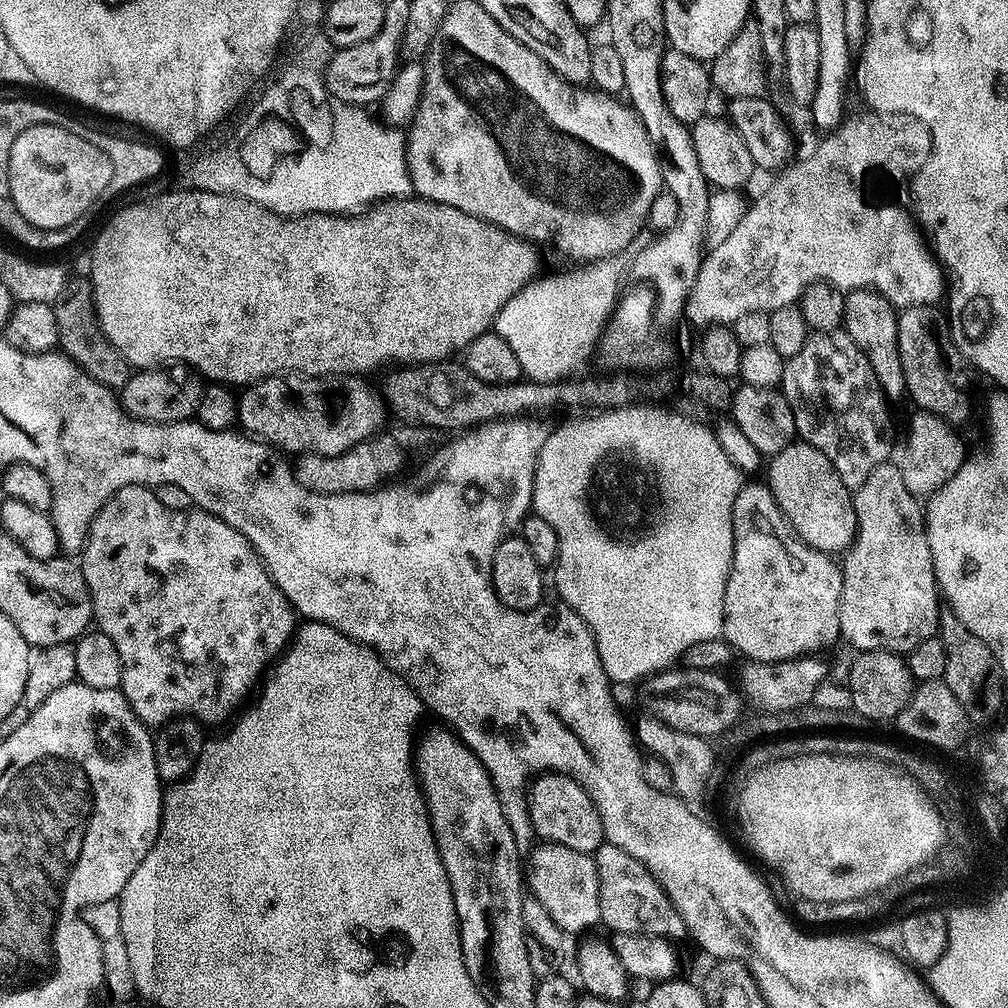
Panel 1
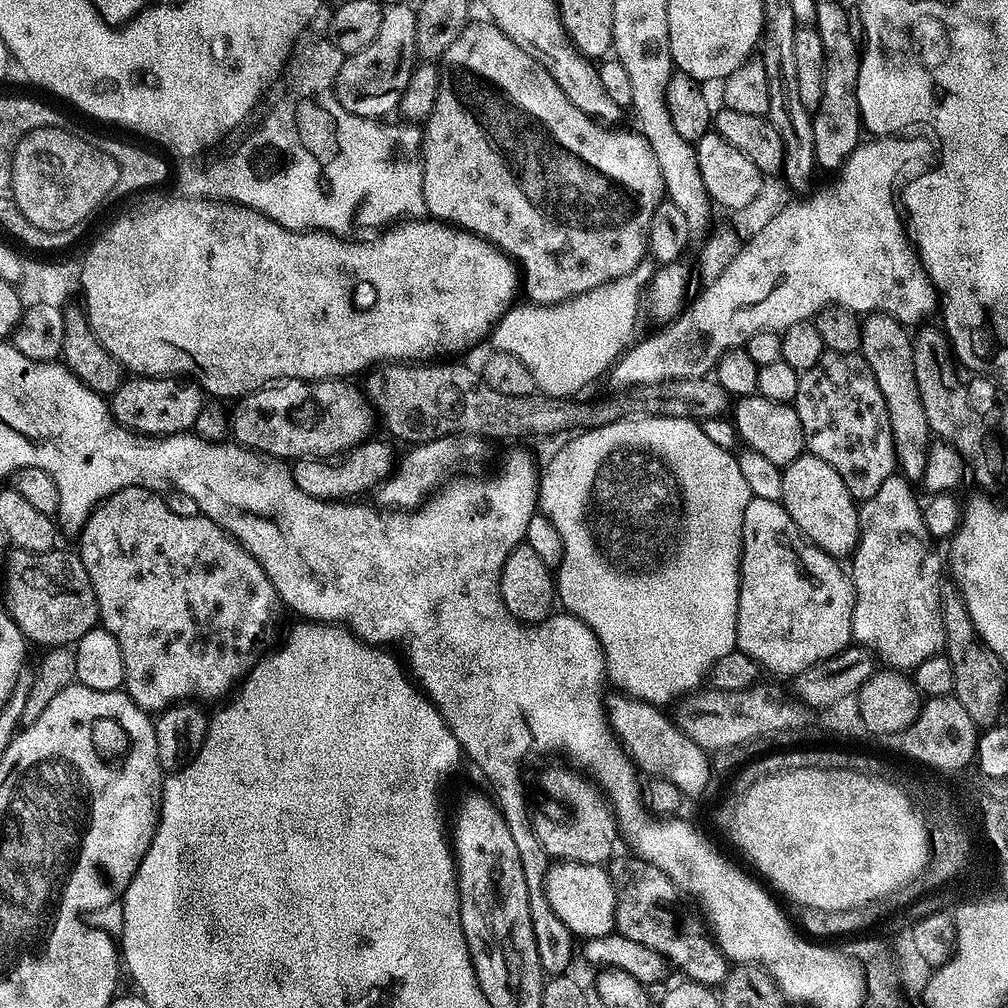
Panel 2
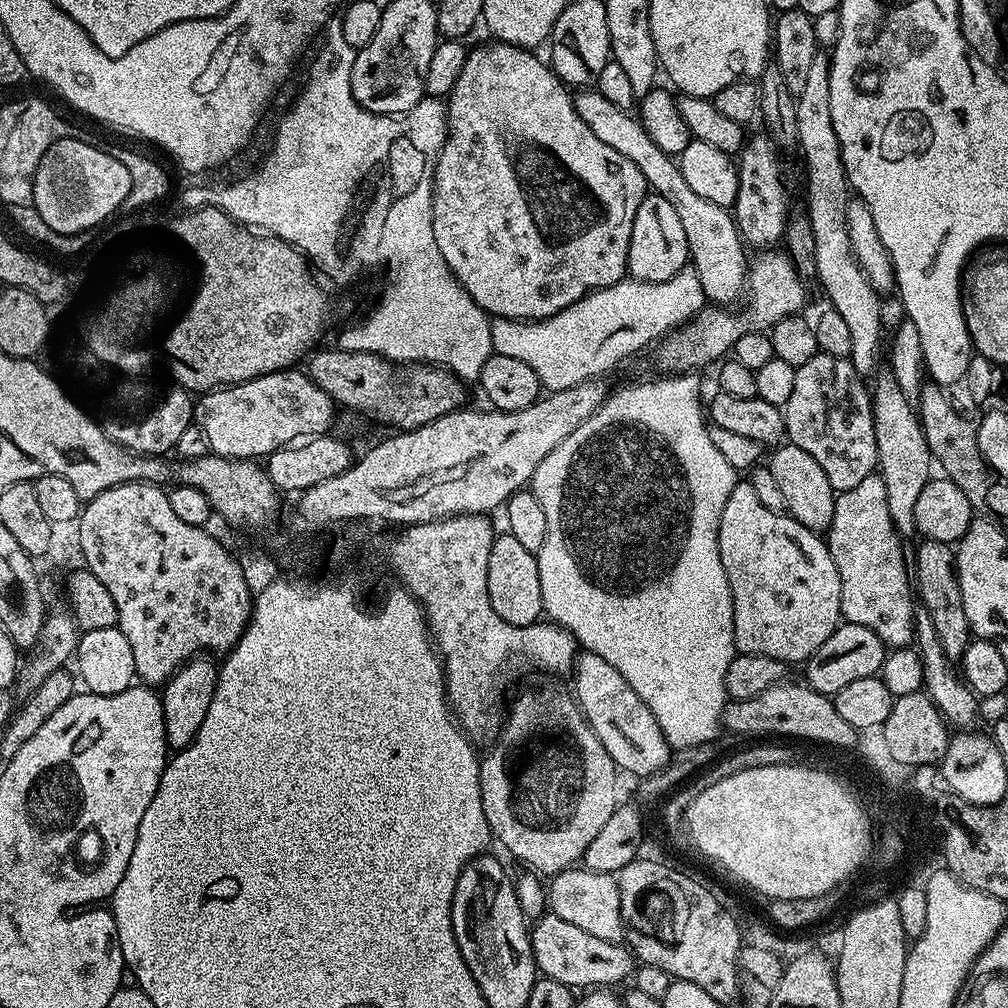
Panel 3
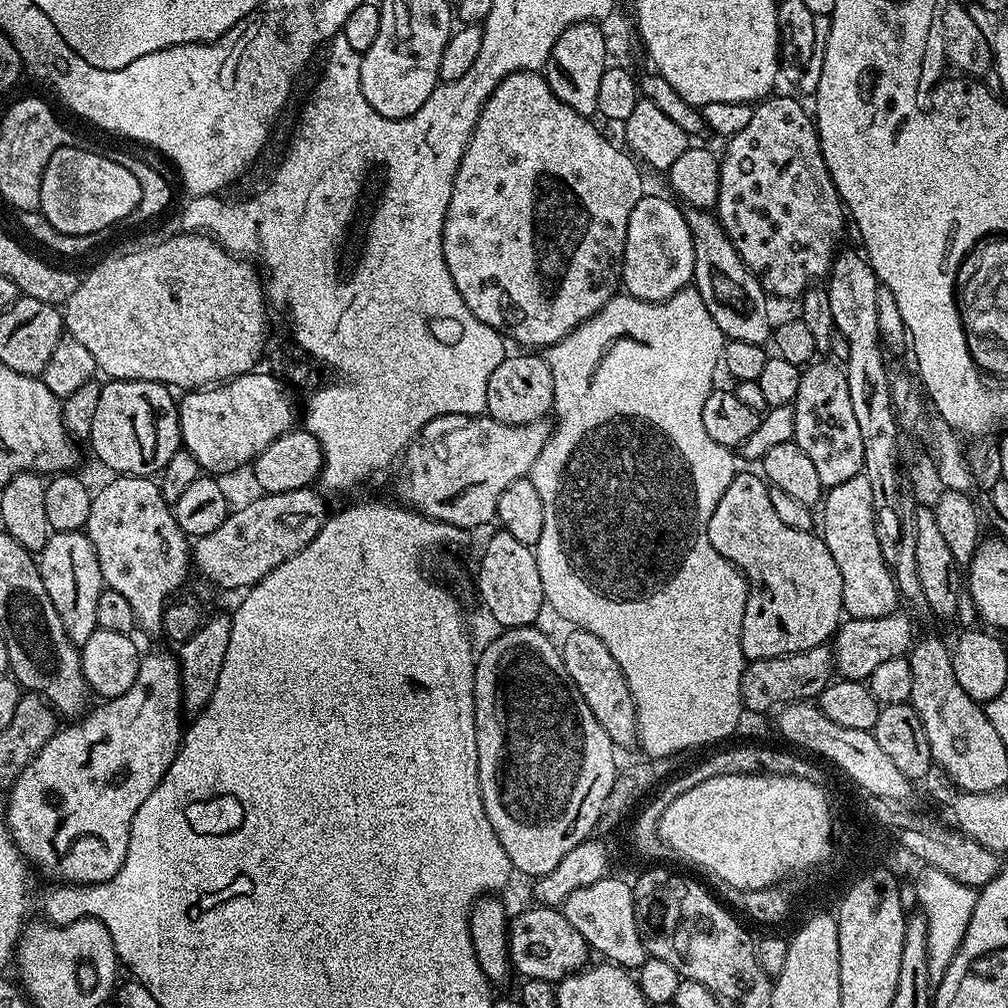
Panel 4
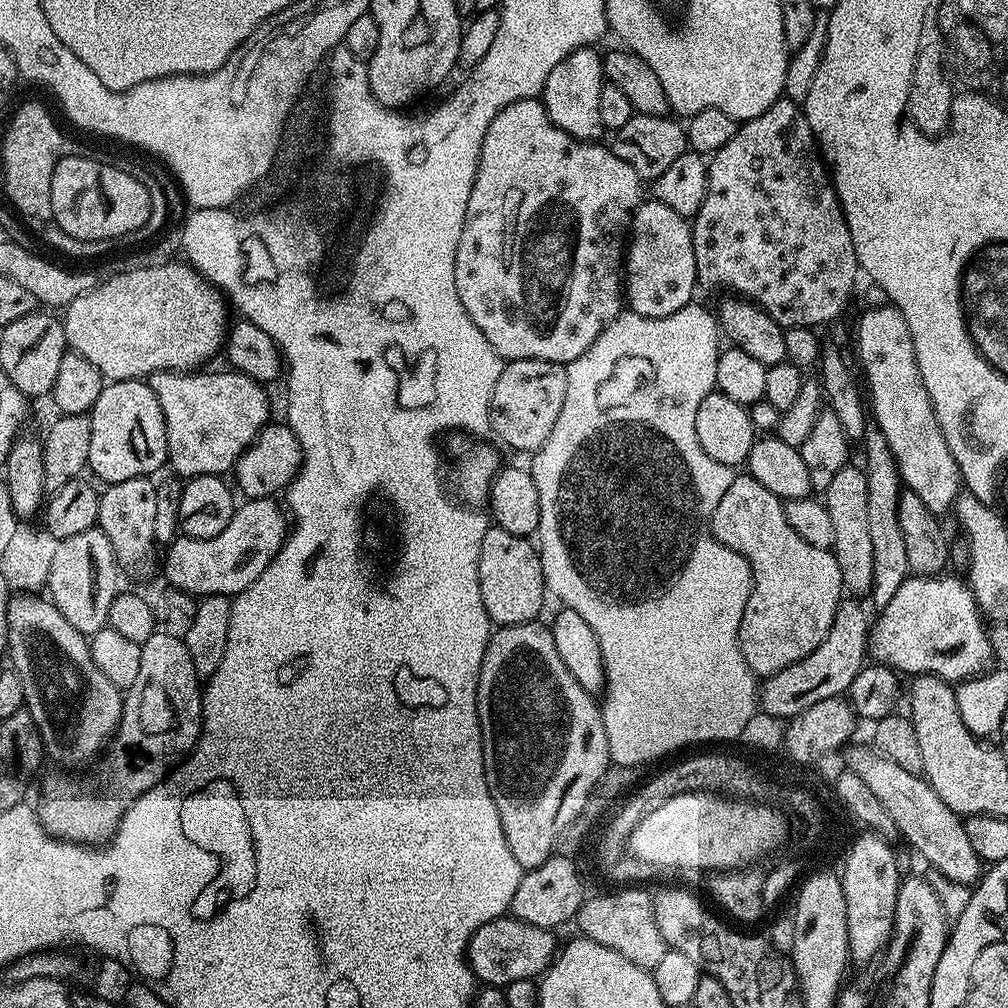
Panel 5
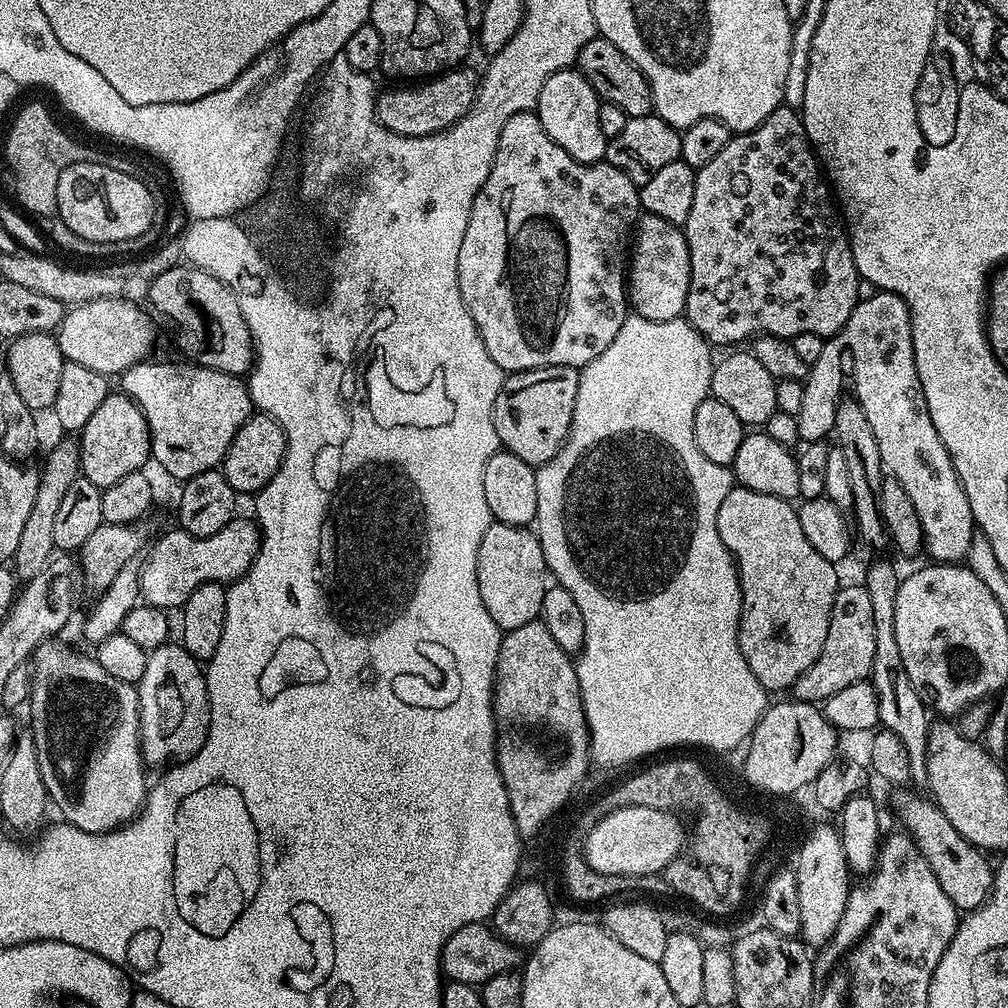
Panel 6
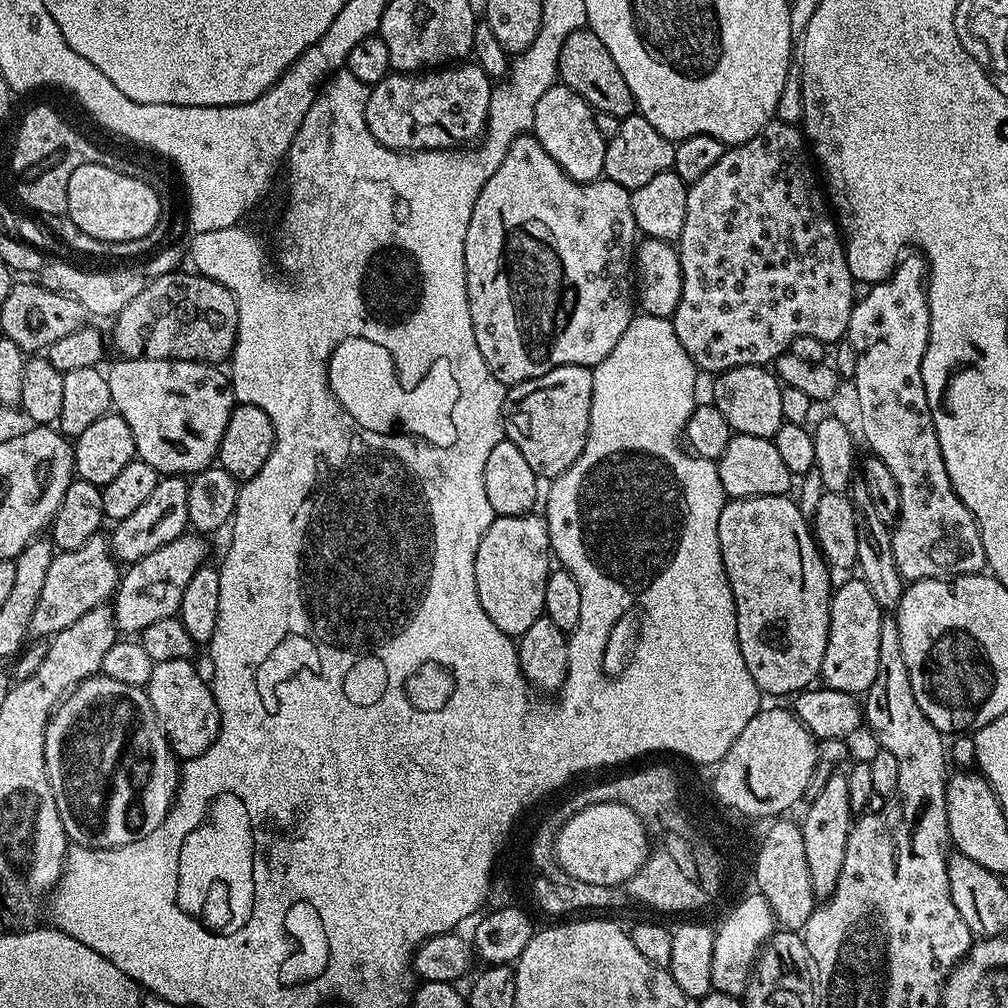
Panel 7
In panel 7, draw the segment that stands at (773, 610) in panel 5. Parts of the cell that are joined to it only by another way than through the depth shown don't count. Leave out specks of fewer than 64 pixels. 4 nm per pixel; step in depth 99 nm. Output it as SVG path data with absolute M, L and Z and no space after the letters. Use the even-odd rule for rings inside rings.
M791 495L786 496L751 496L750 498L729 499L722 510L722 518L718 518L718 542L722 550L722 562L726 566L726 578L730 582L730 590L736 599L736 625L738 626L738 646L742 650L742 662L746 662L746 670L750 670L750 678L760 688L761 693L772 696L788 696L799 694L815 685L820 675L822 658L828 645L828 627L830 626L830 602L834 591L834 583L828 577L830 568L820 555L816 546L816 537L812 535L809 517L802 514L799 503Z

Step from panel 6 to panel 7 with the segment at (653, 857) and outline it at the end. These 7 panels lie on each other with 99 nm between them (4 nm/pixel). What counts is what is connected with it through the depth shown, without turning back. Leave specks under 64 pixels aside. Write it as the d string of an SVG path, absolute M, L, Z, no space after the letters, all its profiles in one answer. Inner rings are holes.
M622 804L586 805L569 816L556 834L556 856L563 871L576 879L597 886L617 887L627 885L628 880L648 860L650 835L643 821L634 810Z

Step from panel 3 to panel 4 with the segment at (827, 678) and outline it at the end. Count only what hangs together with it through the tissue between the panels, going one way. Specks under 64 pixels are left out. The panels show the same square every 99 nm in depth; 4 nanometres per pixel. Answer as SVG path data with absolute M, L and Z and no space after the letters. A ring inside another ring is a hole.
M897 610L888 616L861 620L845 619L837 627L830 644L835 671L843 679L864 682L870 674L874 674L874 670L878 670L878 666L882 666L882 662L904 656L914 643L914 635L912 636L913 617L903 616L902 612Z

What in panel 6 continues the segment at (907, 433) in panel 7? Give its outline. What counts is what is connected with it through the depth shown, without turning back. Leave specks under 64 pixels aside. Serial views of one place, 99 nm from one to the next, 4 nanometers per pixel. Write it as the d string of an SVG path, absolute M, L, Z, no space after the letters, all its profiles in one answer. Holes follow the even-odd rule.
M889 292L881 295L878 302L857 303L850 318L845 322L843 330L825 339L821 355L816 362L809 365L808 375L802 382L802 410L797 416L799 439L803 443L819 443L827 439L834 429L835 416L840 403L840 396L838 396L840 384L844 382L838 370L838 356L842 348L848 348L850 354L854 354L854 374L850 378L850 384L856 387L854 400L862 413L866 414L866 419L874 430L883 471L898 482L902 482L902 490L910 494L910 502L914 502L914 510L918 510L918 522L922 522L924 531L923 551L929 552L932 555L929 557L936 562L963 561L970 550L972 537L977 535L978 529L972 518L966 490L962 490L950 454L946 446L942 446L942 438L938 438L938 430L934 430L934 422L930 422L930 410L926 406L926 398L922 394L922 382L918 378L918 370L914 362L912 319L906 302L901 296Z

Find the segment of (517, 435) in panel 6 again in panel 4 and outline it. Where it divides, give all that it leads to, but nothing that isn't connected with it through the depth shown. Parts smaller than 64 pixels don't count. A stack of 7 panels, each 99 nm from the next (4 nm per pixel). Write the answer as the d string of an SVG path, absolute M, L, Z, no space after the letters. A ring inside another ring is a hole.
M540 354L524 355L528 356L505 355L494 374L490 374L490 382L486 386L487 415L503 424L529 424L545 419L556 403L551 363L547 359L544 361Z

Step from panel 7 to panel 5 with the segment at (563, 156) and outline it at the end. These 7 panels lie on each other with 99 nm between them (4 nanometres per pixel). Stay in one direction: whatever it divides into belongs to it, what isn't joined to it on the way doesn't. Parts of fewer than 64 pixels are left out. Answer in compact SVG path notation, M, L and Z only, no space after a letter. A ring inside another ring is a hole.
M581 46L575 48L566 58L557 60L554 70L550 70L546 78L546 86L542 93L542 103L549 118L575 140L596 142L602 135L598 118L598 97L602 95L606 77L604 61L601 53L596 53L596 50L592 46Z

